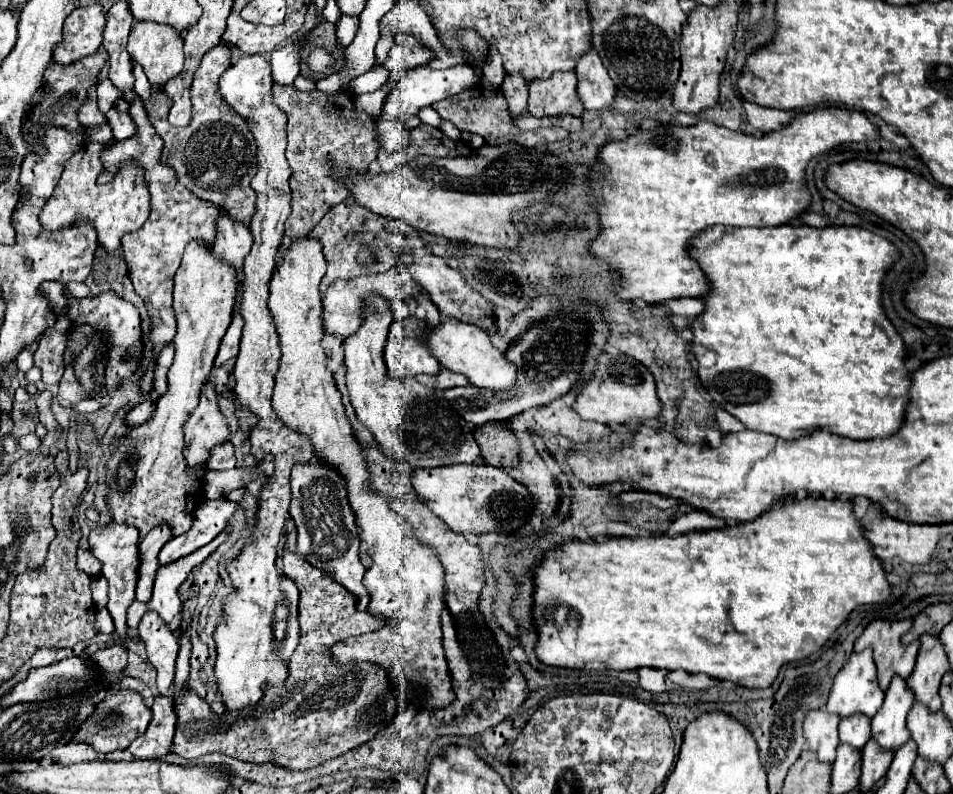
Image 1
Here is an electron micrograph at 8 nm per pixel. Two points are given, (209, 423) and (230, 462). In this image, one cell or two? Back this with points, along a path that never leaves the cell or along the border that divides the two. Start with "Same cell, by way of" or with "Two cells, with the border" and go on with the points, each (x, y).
Two cells, with the border (205, 468), (206, 464), (208, 463), (208, 460), (210, 459), (210, 452), (212, 451), (212, 449), (216, 446), (226, 443), (228, 440)

